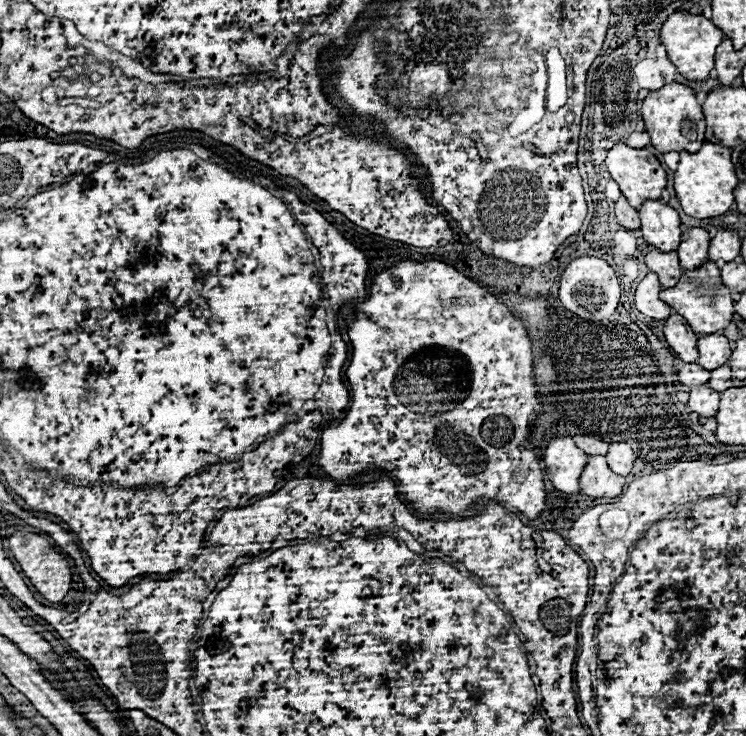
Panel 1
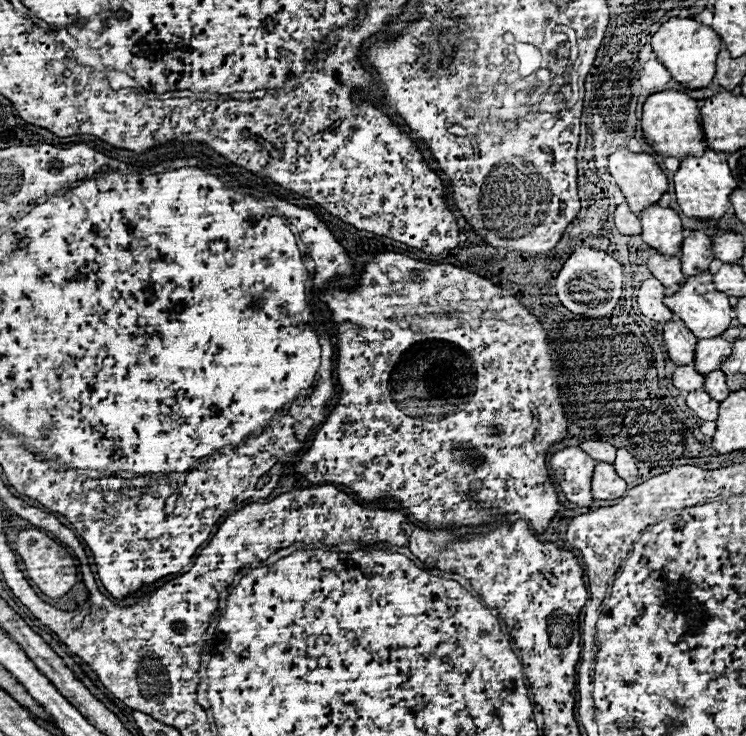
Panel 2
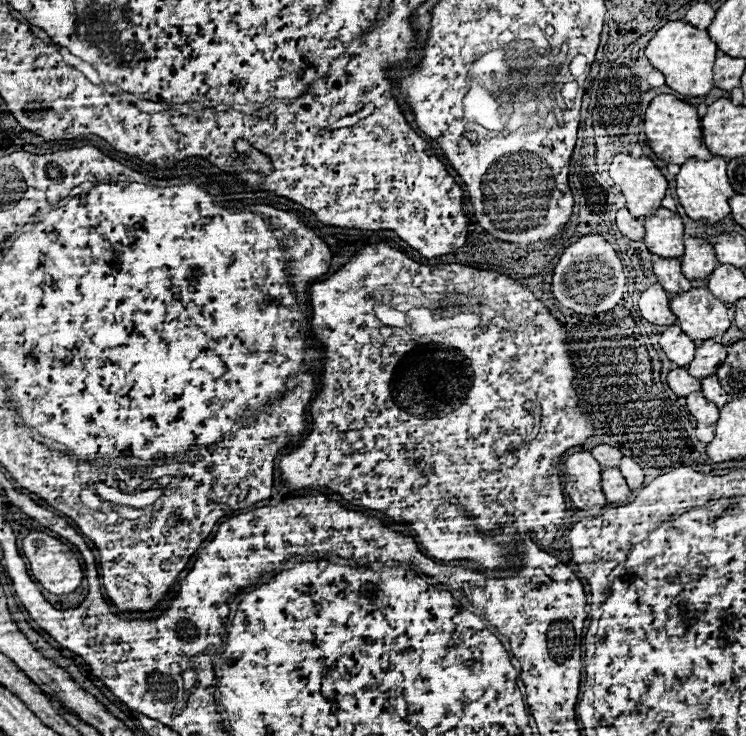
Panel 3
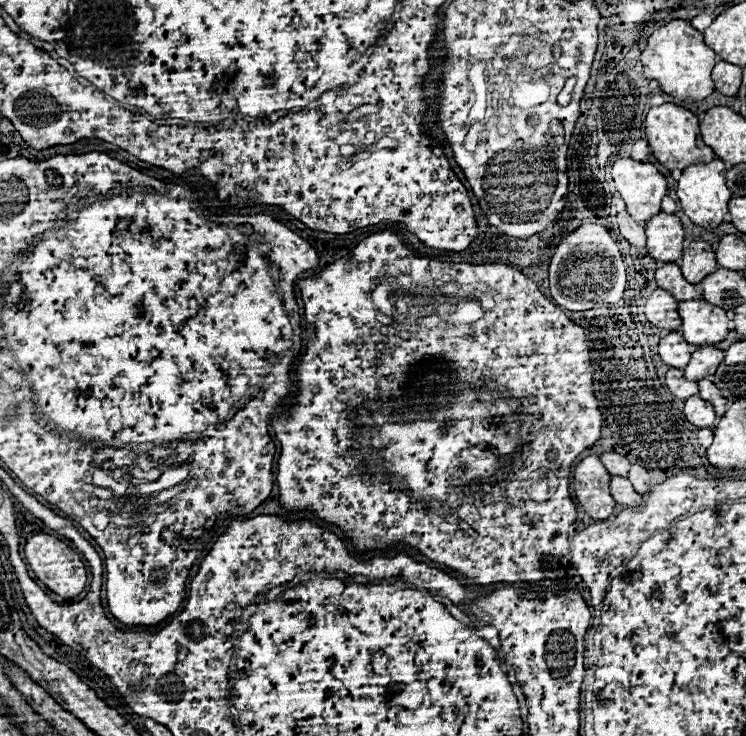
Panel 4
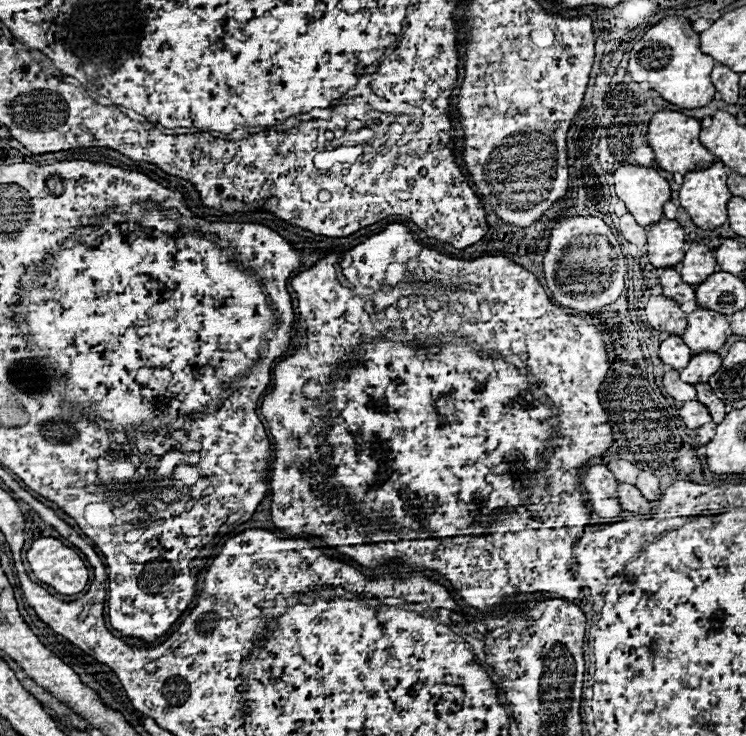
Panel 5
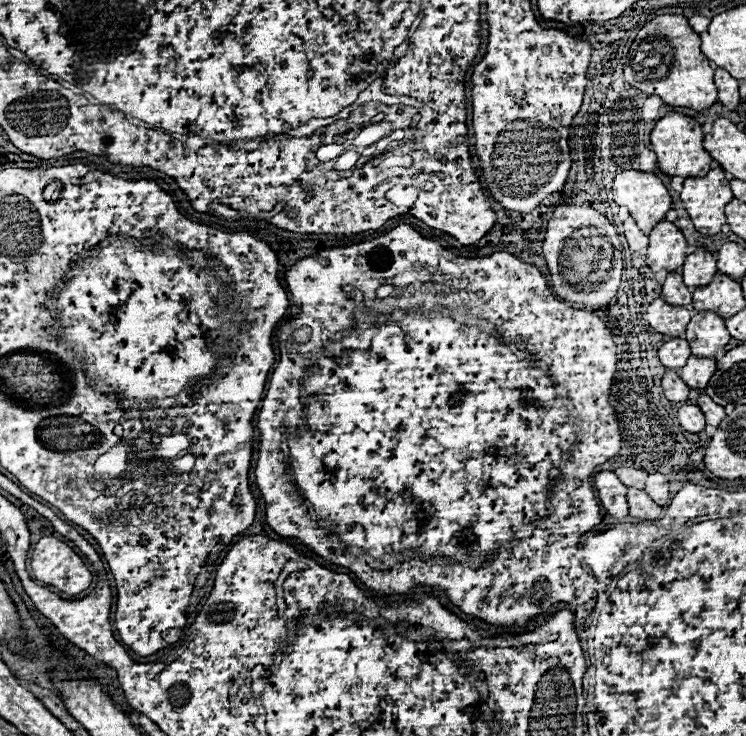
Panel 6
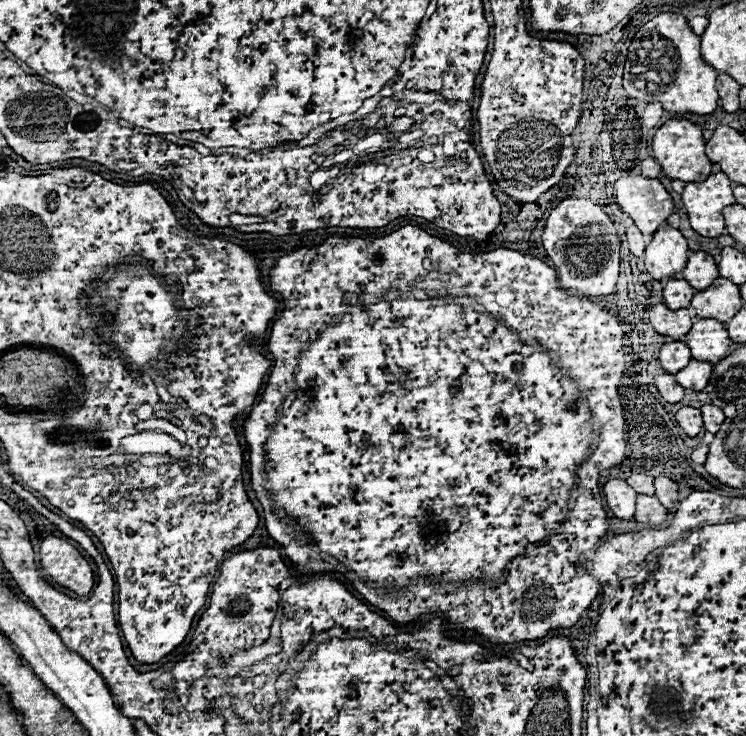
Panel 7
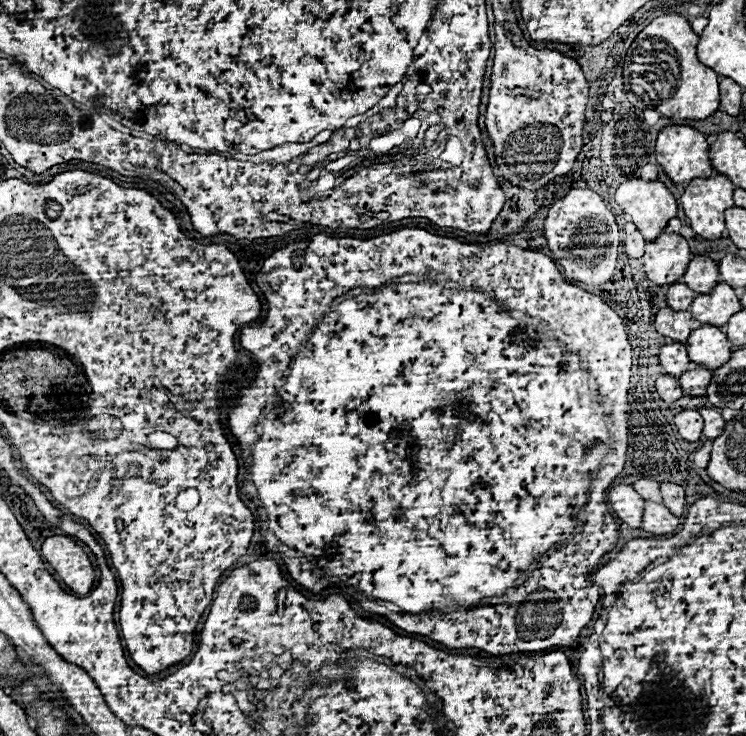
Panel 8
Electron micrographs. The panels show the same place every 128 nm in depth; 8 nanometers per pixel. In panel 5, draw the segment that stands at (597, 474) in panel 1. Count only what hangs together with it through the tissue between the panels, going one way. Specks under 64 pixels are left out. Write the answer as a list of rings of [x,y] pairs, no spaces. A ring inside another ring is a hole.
[[[620,482],[618,484],[618,500],[620,500],[620,506],[624,510],[630,510],[630,512],[646,514],[652,508],[652,502],[648,502],[640,494],[640,490],[636,486],[632,486],[632,484],[626,484],[626,482]]]

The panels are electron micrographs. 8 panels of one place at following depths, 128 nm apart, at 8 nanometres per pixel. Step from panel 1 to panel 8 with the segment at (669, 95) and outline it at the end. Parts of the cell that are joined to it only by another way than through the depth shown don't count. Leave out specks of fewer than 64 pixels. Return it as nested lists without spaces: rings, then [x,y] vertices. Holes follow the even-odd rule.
[[[690,126],[662,128],[656,140],[656,160],[674,182],[686,184],[712,174],[706,136]]]

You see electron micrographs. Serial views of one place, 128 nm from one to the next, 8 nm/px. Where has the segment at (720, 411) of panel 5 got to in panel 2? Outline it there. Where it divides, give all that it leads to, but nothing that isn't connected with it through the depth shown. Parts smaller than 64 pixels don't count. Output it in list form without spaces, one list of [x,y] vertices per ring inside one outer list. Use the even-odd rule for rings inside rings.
[[[714,370],[710,374],[706,374],[706,382],[704,382],[704,390],[718,402],[722,402],[726,398],[726,394],[730,392],[726,386],[726,376],[722,370]]]

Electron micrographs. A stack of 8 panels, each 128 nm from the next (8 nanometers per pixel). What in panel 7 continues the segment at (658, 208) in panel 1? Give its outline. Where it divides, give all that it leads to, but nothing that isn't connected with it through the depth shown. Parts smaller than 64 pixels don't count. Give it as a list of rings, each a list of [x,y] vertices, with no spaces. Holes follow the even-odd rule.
[[[664,224],[654,234],[652,242],[646,246],[644,262],[648,274],[656,280],[672,278],[682,272],[688,262],[688,244],[680,230]]]

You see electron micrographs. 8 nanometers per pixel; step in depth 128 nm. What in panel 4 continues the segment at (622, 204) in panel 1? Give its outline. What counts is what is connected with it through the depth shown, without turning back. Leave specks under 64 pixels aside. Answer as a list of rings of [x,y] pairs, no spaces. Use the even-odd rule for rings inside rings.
[[[620,212],[620,214],[616,216],[616,220],[618,220],[620,234],[622,234],[630,244],[640,246],[640,248],[646,246],[646,234],[644,234],[644,226],[642,226],[642,224],[634,222],[628,212]]]

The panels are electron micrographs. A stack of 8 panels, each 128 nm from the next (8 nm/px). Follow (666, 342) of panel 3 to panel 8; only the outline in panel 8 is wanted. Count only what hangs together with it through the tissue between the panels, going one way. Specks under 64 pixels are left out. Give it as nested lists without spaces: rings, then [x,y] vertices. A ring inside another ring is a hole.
[[[672,342],[672,344],[662,346],[658,358],[660,358],[660,366],[670,376],[680,376],[690,366],[690,360],[688,360],[688,354],[686,354],[686,346],[680,344],[680,342]]]

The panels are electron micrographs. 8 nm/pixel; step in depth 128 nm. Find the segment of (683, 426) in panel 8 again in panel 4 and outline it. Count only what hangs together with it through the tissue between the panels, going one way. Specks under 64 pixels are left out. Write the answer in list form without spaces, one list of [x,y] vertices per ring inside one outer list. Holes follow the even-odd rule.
[[[694,396],[694,398],[688,398],[686,400],[686,406],[684,406],[684,414],[686,418],[698,426],[698,428],[708,428],[714,424],[714,418],[716,418],[716,412],[714,412],[714,406],[710,406],[710,402]]]

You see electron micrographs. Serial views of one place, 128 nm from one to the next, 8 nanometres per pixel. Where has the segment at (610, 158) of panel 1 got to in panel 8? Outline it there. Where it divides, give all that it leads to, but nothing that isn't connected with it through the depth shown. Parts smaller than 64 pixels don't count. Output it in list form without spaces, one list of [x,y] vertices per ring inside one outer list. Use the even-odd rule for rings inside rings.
[[[632,178],[616,188],[616,204],[630,220],[638,226],[642,236],[652,242],[656,240],[670,218],[676,216],[678,204],[672,192],[658,180],[644,182]]]

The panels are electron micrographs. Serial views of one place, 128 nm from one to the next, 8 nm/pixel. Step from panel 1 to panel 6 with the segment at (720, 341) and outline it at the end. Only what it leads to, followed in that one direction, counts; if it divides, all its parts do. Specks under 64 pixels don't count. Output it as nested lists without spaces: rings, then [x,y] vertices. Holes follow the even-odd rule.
[[[692,356],[690,362],[680,372],[680,378],[690,386],[690,388],[700,388],[704,390],[708,380],[712,378],[716,370],[716,360],[714,358],[696,358]]]

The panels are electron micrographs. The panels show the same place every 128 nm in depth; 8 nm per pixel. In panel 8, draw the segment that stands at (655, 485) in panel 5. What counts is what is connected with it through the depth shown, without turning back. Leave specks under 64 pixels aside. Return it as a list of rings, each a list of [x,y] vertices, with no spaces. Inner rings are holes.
[[[662,482],[660,484],[660,492],[662,492],[662,500],[664,500],[664,506],[670,508],[672,514],[676,516],[682,516],[684,514],[684,488],[678,486],[678,484],[672,484],[672,482]]]

